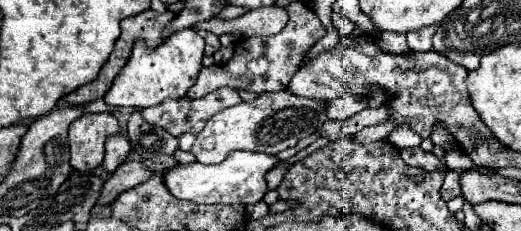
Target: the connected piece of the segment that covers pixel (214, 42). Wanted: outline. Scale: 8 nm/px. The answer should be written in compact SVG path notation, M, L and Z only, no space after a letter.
M198 31L202 37L204 37L204 41L206 41L206 55L214 55L222 45L220 45L220 39L214 35L214 33L208 33L208 31Z

